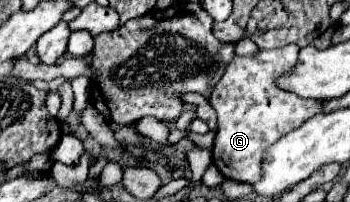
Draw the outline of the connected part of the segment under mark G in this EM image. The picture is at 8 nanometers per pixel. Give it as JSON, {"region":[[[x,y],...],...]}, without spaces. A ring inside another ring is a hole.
{"region":[[[287,44],[285,48],[259,50],[259,54],[251,58],[233,56],[227,64],[227,72],[217,82],[209,104],[217,112],[217,134],[213,144],[213,158],[219,160],[215,166],[223,176],[237,182],[257,182],[259,166],[265,146],[277,142],[283,134],[299,128],[307,118],[319,112],[323,102],[303,100],[297,94],[275,88],[275,78],[279,74],[289,74],[297,62],[297,44]],[[233,176],[249,176],[249,178],[233,178]]]}

